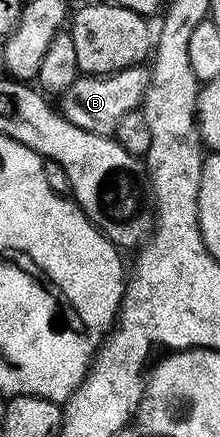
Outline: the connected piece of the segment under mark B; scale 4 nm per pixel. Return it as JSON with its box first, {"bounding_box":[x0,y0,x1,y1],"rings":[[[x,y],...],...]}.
{"bounding_box":[60,65,150,135],"rings":[[[135,65],[124,71],[106,76],[83,74],[60,96],[62,115],[76,125],[76,129],[84,129],[88,133],[105,135],[115,134],[114,130],[133,113],[143,106],[146,90],[150,85],[150,74],[145,66]]]}

